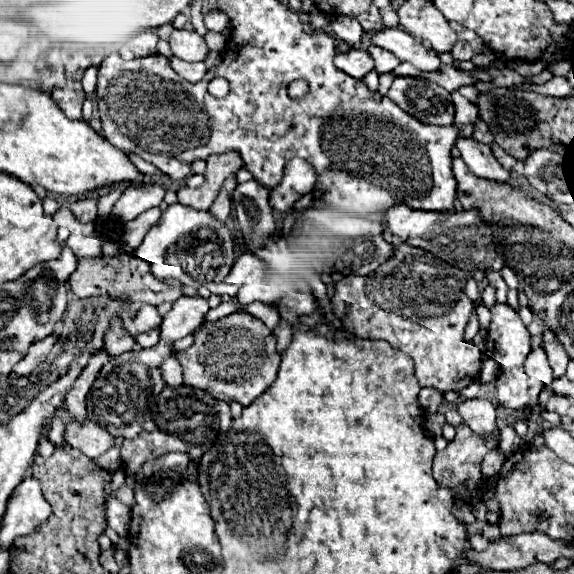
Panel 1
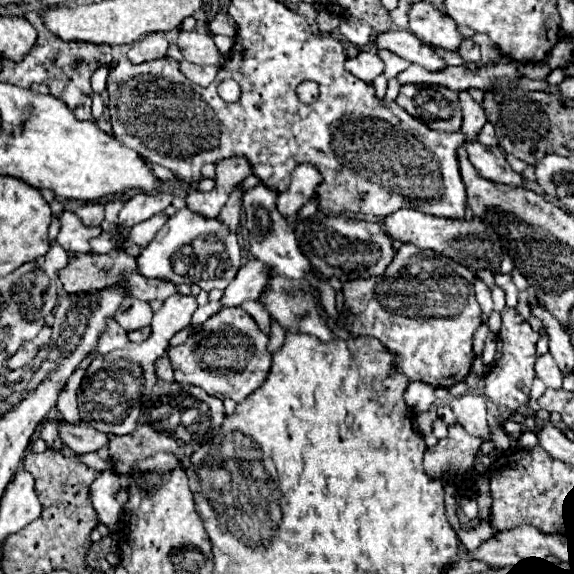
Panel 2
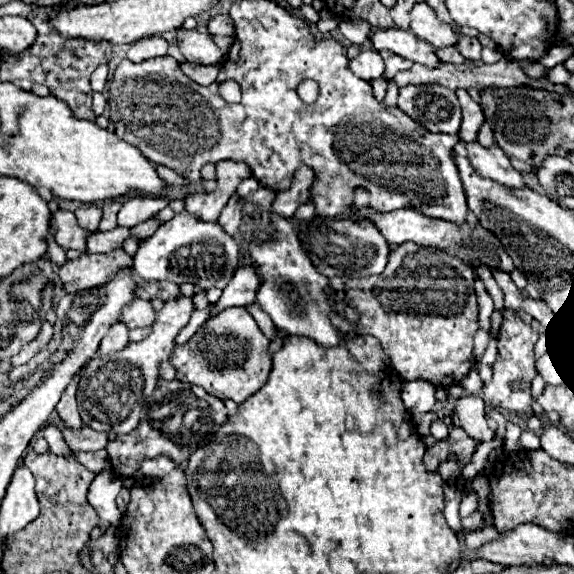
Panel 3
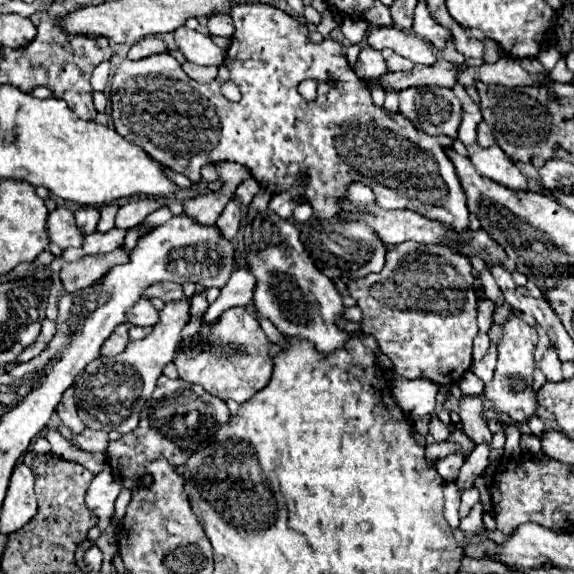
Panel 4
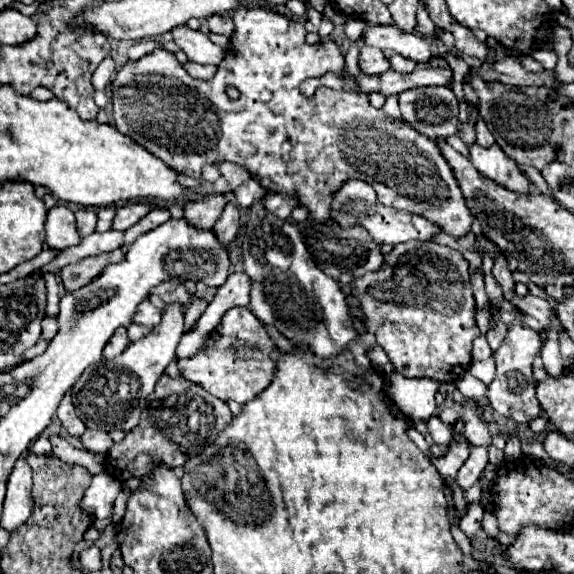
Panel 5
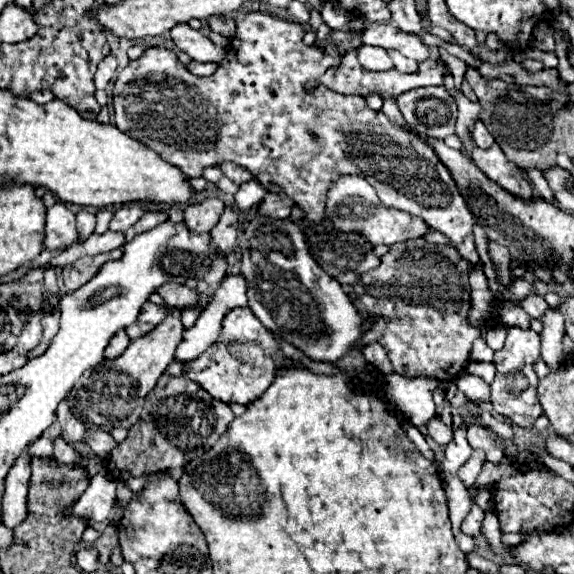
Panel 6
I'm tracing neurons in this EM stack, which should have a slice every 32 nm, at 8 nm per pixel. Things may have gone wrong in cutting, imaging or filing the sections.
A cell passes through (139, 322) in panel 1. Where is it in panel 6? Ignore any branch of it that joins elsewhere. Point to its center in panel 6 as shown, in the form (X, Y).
(153, 314)

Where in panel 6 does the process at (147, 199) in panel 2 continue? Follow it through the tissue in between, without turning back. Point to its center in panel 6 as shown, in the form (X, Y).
(128, 215)

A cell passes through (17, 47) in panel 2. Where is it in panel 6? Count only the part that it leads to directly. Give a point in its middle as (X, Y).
(15, 25)

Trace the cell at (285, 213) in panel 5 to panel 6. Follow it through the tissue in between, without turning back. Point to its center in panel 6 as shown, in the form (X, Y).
(276, 205)

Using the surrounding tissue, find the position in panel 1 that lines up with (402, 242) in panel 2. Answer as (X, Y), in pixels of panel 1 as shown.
(393, 239)

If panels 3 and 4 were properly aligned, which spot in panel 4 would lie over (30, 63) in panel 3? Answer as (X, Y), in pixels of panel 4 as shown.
(30, 63)

